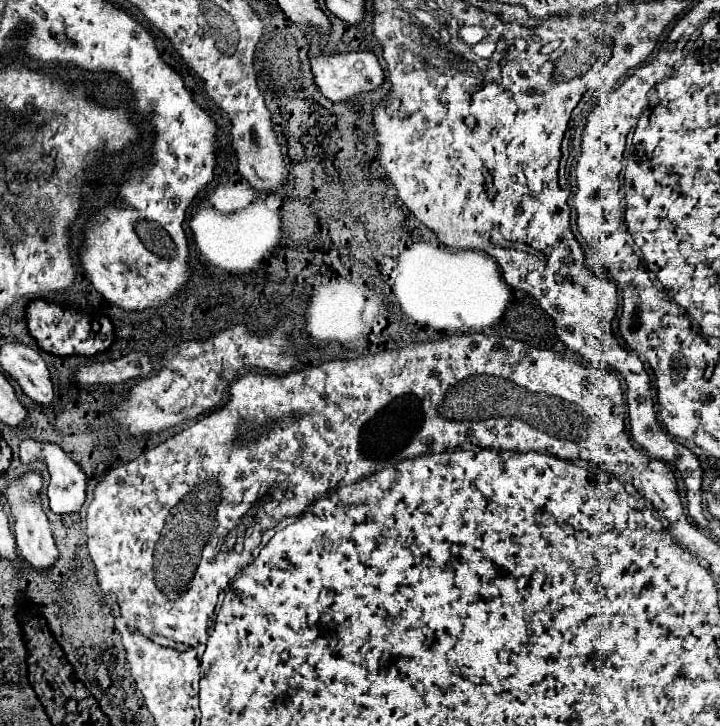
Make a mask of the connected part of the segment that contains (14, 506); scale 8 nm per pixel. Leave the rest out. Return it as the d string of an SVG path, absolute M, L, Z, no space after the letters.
M27 473L21 479L13 481L5 493L5 497L11 503L11 511L15 515L15 539L17 539L17 549L21 553L21 557L33 567L37 569L41 575L49 575L53 563L59 557L59 551L55 547L51 529L49 529L49 521L47 515L41 507L41 499L39 499L39 491L41 491L41 475L37 473Z

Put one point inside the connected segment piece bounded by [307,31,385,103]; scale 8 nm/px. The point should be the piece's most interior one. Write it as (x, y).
(340, 77)

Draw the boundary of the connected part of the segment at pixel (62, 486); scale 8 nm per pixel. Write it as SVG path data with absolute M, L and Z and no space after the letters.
M27 439L21 443L19 455L21 455L23 463L29 463L33 459L43 459L47 463L47 469L51 475L51 485L53 485L53 487L47 487L47 497L49 497L49 507L53 513L69 515L69 513L77 513L83 507L85 497L87 497L87 475L59 445L39 443L39 441Z

